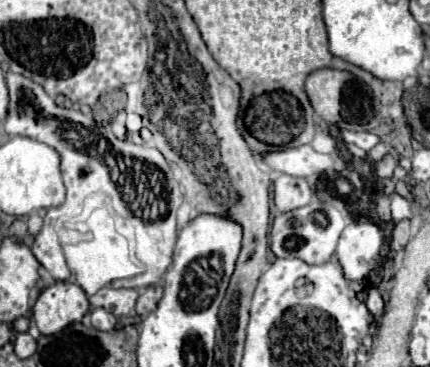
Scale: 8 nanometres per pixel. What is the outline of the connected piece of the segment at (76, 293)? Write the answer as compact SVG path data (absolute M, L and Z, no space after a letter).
M55 282L39 294L33 306L33 320L41 334L53 336L79 322L89 312L89 306L85 292L77 284Z

